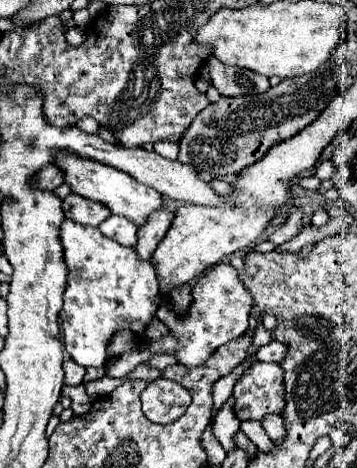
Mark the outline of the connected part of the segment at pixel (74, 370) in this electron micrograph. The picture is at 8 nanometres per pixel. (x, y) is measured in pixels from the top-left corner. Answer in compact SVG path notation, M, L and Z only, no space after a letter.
M73 361L65 363L65 385L81 385L83 377L85 377L85 367Z

